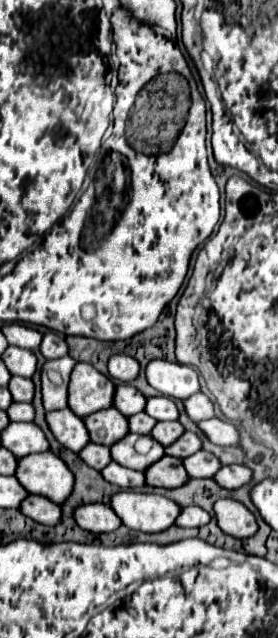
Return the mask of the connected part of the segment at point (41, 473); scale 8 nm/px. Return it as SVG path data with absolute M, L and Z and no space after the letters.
M38 452L18 460L16 478L30 494L42 494L56 504L64 504L74 490L74 474L52 452Z

